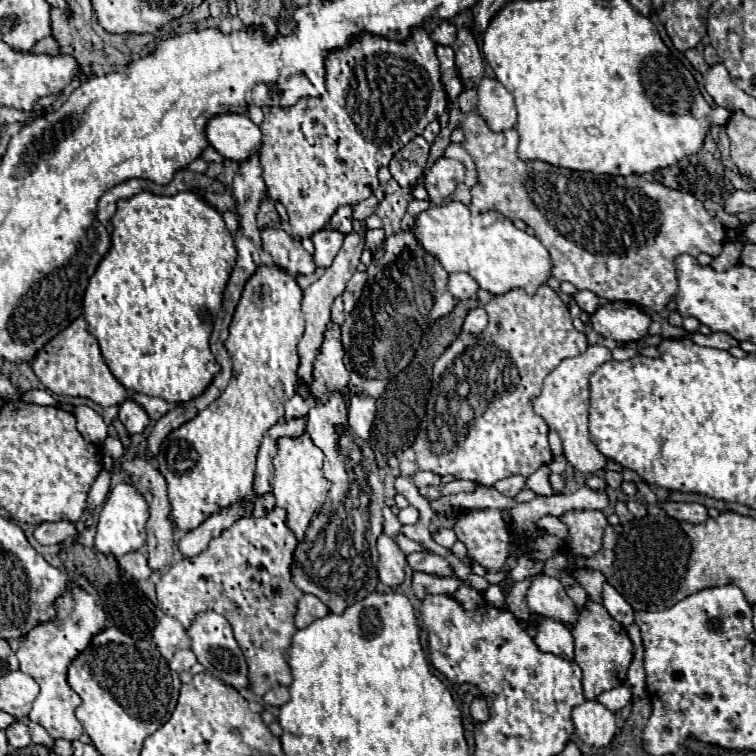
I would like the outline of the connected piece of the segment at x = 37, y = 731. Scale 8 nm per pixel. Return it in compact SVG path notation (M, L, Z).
M27 717L25 719L21 719L23 723L27 723L29 725L29 729L31 729L31 735L33 735L33 743L41 743L41 745L45 745L45 747L53 747L55 745L55 741L53 741L53 737L41 727L41 725L37 725L37 723L31 723Z

